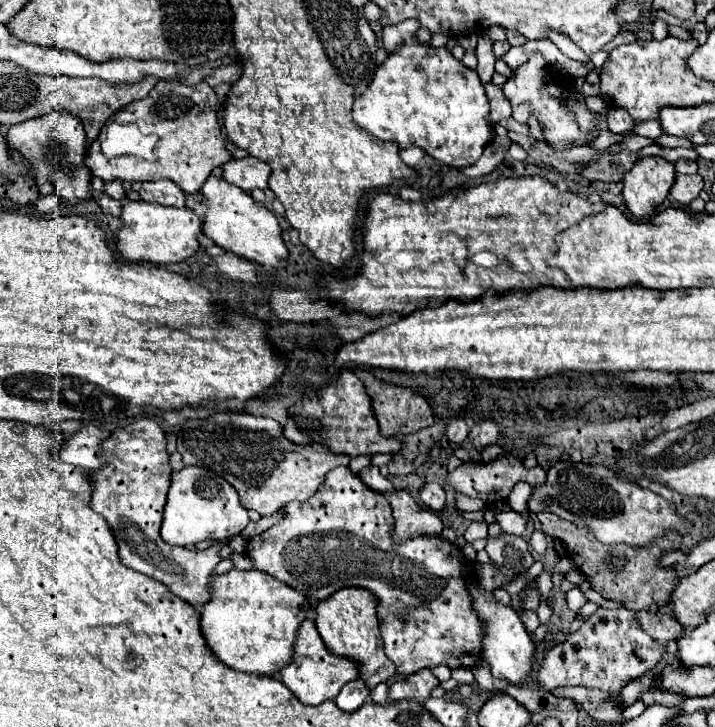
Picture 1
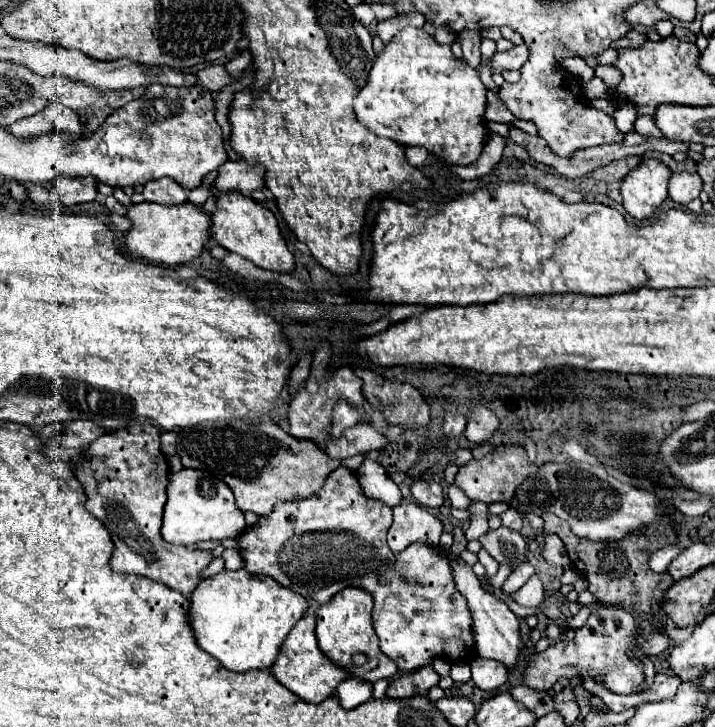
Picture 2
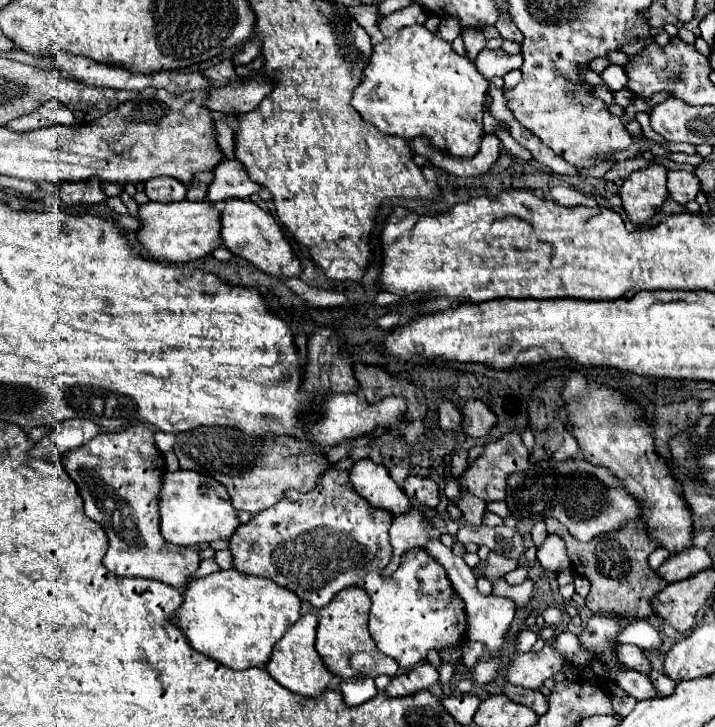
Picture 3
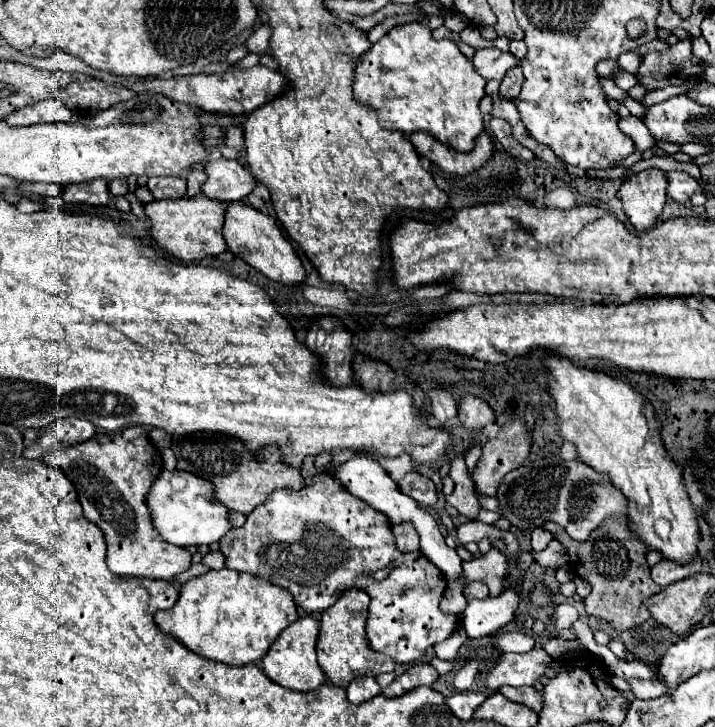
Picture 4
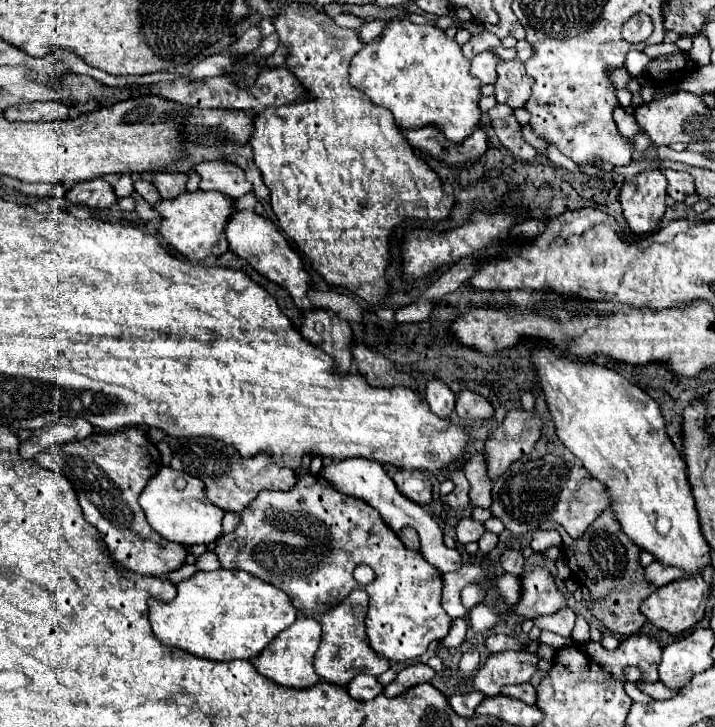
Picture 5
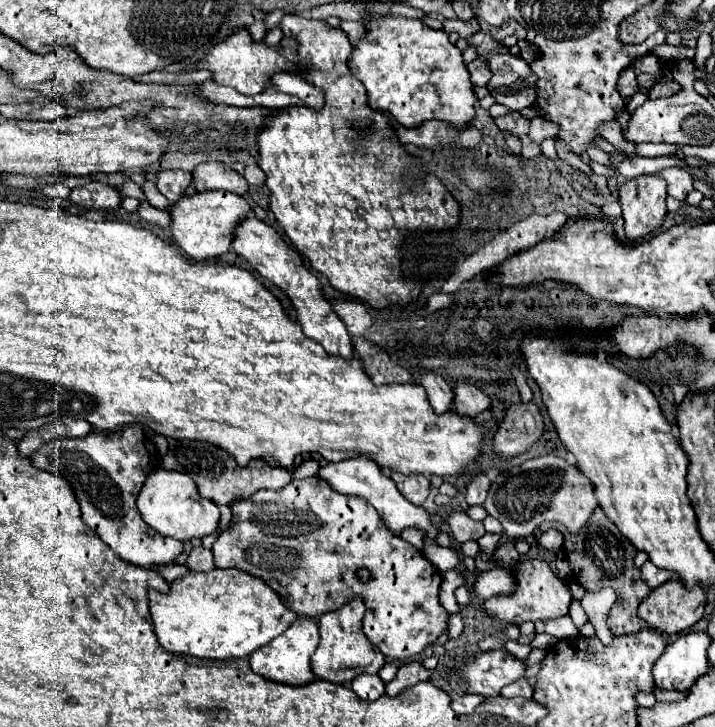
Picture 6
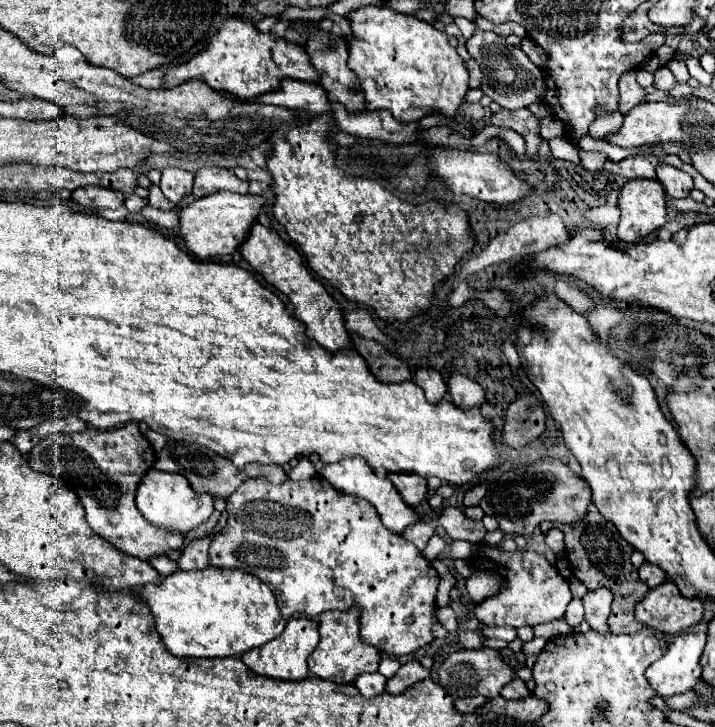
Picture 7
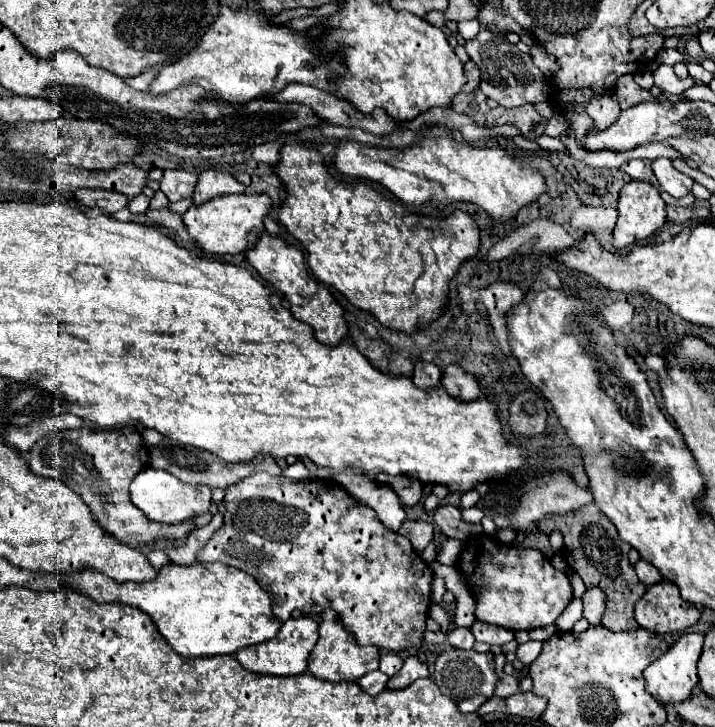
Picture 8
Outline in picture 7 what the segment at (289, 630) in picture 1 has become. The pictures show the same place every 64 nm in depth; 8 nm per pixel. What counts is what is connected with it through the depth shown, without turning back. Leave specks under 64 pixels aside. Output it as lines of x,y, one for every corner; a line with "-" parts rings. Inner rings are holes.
214,566
192,572
180,570
162,578
160,586
146,584
138,592
152,610
164,646
170,654
182,658
242,656
280,636
288,622
282,618
272,590
260,578
242,570

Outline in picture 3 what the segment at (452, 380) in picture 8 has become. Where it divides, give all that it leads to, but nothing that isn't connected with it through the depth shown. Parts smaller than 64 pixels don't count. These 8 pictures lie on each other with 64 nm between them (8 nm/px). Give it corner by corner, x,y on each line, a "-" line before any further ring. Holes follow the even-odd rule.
468,400
466,408
462,410
464,422
462,422
462,430
470,436
470,438
486,438
490,434
490,430
496,426
496,416
492,410
488,410
486,404
482,404
480,400

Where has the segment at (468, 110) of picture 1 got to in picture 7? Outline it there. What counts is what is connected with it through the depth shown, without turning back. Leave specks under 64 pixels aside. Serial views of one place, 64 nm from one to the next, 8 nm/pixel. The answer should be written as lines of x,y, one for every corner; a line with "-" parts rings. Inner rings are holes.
366,6
350,12
348,18
354,24
348,66
360,78
360,88
364,90
366,98
366,110
390,110
394,118
404,124
418,122
430,114
440,114
444,118
462,116
462,106
466,104
466,94
470,90
468,70
456,48
450,46
446,32
436,30
432,24
410,14
394,12
388,6

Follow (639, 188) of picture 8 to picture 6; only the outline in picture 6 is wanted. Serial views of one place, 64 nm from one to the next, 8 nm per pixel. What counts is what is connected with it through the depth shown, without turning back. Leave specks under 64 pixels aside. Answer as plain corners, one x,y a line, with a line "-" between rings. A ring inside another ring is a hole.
656,174
626,180
620,186
620,206
626,238
638,240
662,226
666,216
666,182

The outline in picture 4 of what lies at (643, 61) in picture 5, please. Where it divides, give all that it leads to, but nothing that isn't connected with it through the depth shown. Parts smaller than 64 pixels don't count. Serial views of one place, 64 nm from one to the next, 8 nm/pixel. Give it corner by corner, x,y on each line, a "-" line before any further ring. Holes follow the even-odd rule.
624,52
624,54
620,54
618,56
618,60
616,60
624,70
628,70
630,74
634,74
636,70
638,70
638,64
640,64
640,56
638,54
634,54
634,52

